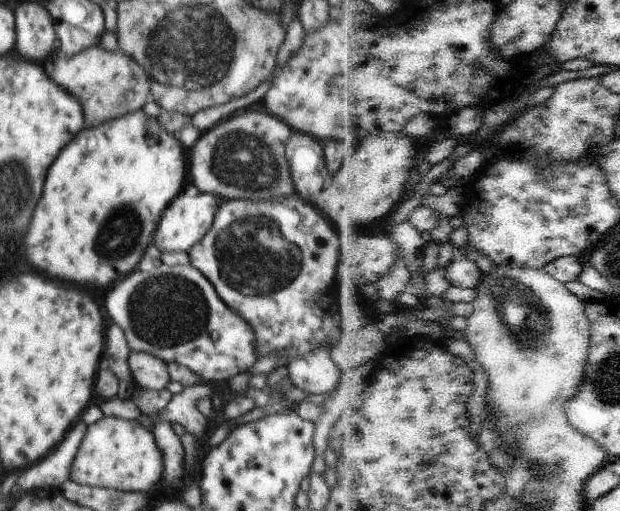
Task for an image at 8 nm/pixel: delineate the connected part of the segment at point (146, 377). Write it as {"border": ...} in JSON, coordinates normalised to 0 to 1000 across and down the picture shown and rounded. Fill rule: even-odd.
{"border":[[[210,685],[205,708],[206,722],[219,742],[219,753],[232,757],[232,763],[268,761],[277,746],[271,728],[271,710],[245,691]]]}

